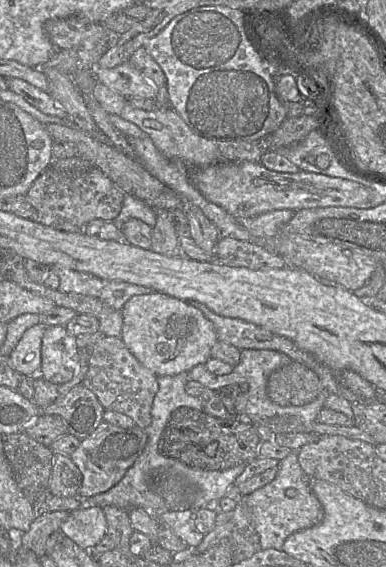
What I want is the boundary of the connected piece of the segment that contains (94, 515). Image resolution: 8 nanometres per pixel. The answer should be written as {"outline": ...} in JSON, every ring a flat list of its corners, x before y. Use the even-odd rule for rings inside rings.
{"outline":[[101,507,80,508,70,512,61,531,80,548,89,551,107,534,107,521]]}

